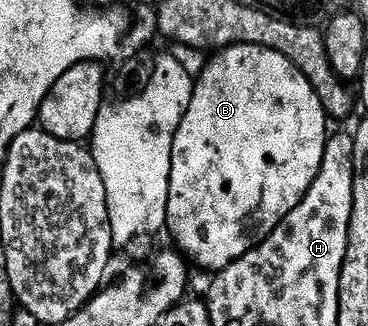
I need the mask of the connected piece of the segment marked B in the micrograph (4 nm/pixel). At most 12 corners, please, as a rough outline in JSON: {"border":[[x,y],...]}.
{"border":[[280,52],[207,61],[165,229],[223,270],[320,172],[326,113]]}

